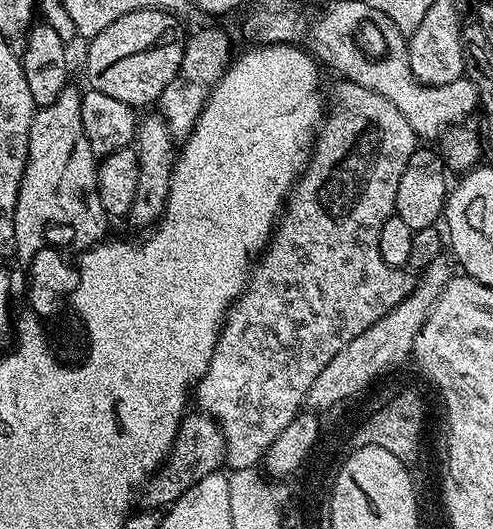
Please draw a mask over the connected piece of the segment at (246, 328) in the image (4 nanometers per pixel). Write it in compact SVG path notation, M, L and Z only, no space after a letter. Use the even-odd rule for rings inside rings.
M339 80L339 83L329 90L329 113L324 117L317 130L317 137L313 149L310 151L307 166L301 171L298 178L294 179L291 193L286 195L282 215L276 225L275 233L271 235L266 250L259 255L254 263L250 278L247 279L247 288L241 297L232 304L227 312L227 318L223 322L223 329L219 332L219 339L215 345L213 356L209 360L209 368L205 376L195 386L193 391L193 402L200 411L206 414L219 426L223 433L226 450L226 465L231 470L254 470L264 461L266 450L285 428L294 420L295 415L304 409L307 393L313 388L313 380L321 376L325 364L349 344L349 340L361 336L365 328L377 324L383 316L388 314L409 292L413 292L417 278L414 273L398 266L385 264L381 260L381 224L389 220L395 212L395 201L397 200L397 184L401 181L401 175L405 173L405 164L409 164L409 156L417 149L415 130L409 120L385 96L381 96L375 90L350 82Z

